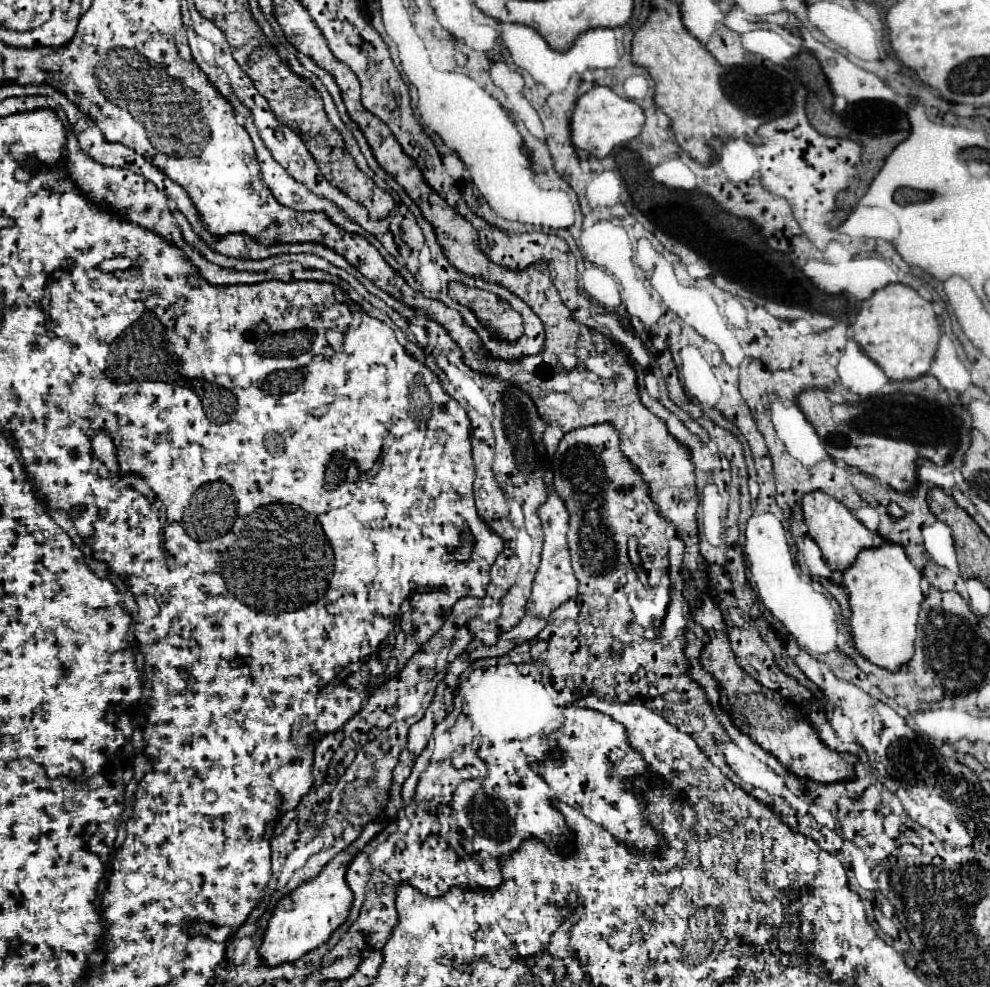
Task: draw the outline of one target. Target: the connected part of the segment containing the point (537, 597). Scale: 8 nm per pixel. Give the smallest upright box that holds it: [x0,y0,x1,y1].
[476,468,578,660]

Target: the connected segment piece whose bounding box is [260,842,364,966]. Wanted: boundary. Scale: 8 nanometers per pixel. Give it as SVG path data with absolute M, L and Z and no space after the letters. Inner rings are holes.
M354 842L350 848L334 856L334 860L330 860L330 864L326 864L326 868L314 880L298 886L278 902L260 948L260 956L266 966L278 966L302 958L306 952L322 946L330 938L330 934L346 920L350 904L354 902L354 894L346 884L346 868L350 866L352 858L346 858L346 854L356 856L362 848L364 844Z

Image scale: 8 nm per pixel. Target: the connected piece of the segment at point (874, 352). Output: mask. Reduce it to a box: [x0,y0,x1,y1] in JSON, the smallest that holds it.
[852,284,940,380]

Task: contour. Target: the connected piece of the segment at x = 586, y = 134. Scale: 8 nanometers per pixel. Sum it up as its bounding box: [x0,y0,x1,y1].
[572,86,644,158]

